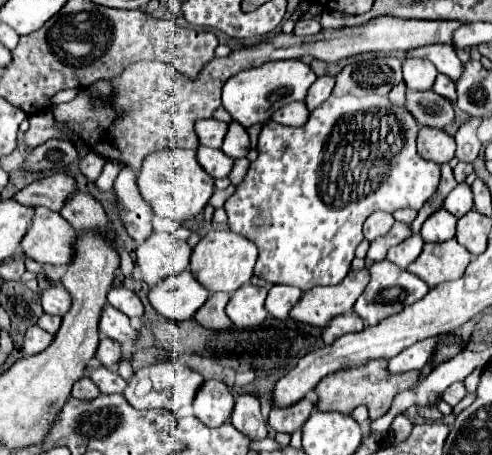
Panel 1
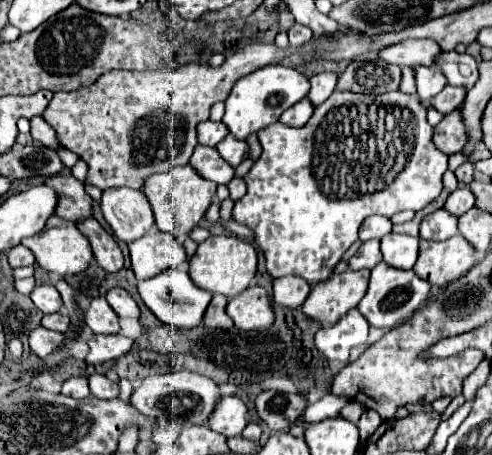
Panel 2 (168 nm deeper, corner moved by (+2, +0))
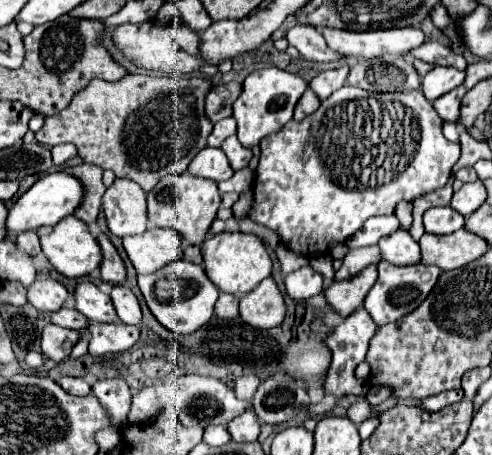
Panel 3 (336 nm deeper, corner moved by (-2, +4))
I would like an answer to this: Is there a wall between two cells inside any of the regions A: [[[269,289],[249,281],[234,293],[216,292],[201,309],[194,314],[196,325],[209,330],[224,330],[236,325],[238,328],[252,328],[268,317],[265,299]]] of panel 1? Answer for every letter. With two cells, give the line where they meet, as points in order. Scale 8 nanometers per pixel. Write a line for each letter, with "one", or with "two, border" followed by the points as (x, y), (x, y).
A: two, border (230, 294), (224, 311), (233, 324)

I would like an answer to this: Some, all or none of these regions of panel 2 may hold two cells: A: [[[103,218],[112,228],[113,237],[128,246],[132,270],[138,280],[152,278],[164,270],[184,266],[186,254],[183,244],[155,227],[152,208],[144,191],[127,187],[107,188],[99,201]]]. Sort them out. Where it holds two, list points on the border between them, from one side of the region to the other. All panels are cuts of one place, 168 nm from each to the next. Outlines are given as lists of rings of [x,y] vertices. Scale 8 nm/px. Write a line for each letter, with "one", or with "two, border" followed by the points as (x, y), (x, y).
A: two, border (156, 228), (141, 236), (127, 244)

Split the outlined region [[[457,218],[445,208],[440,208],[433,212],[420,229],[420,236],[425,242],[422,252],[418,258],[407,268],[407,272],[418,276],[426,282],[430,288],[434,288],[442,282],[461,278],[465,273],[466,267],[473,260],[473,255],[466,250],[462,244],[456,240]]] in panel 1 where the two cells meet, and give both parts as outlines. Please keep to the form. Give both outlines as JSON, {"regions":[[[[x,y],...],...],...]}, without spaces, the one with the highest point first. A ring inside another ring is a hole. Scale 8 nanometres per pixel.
{"regions":[[[[440,208],[424,221],[419,234],[425,243],[442,243],[455,237],[456,228],[456,216]]],[[[454,237],[442,243],[425,243],[418,258],[408,266],[407,272],[434,288],[442,282],[461,278],[472,260],[473,255]]]]}

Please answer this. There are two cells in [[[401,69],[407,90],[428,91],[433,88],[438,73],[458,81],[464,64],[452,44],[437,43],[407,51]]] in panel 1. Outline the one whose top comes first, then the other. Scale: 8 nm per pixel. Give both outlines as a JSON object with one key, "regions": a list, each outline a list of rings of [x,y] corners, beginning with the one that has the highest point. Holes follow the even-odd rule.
{"regions":[[[[437,43],[414,48],[407,51],[407,57],[430,60],[439,74],[448,76],[453,81],[458,81],[464,70],[464,64],[452,44]]],[[[406,57],[401,61],[403,83],[410,91],[428,91],[438,74],[438,70],[430,60]]]]}

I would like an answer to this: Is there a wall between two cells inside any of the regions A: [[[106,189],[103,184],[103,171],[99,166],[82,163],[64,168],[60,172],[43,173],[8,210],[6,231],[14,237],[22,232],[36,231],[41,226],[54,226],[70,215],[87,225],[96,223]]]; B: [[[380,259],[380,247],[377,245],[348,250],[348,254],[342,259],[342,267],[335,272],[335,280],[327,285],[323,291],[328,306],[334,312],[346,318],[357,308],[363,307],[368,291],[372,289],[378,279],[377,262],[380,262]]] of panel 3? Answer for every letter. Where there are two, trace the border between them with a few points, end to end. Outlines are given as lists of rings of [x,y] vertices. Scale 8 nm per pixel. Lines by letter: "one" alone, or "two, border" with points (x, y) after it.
A: two, border (63, 169), (73, 175), (82, 186), (82, 198), (73, 214)
B: two, border (376, 264), (370, 263), (349, 278), (335, 279)

